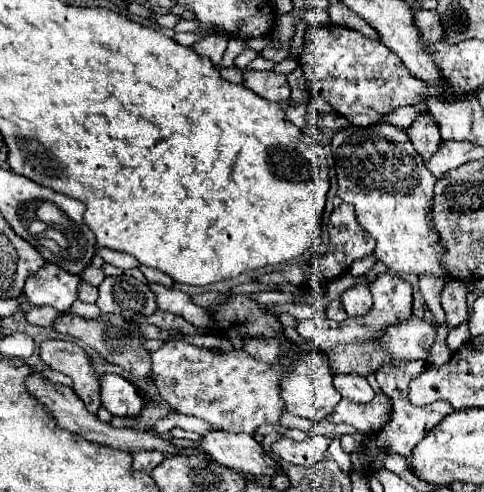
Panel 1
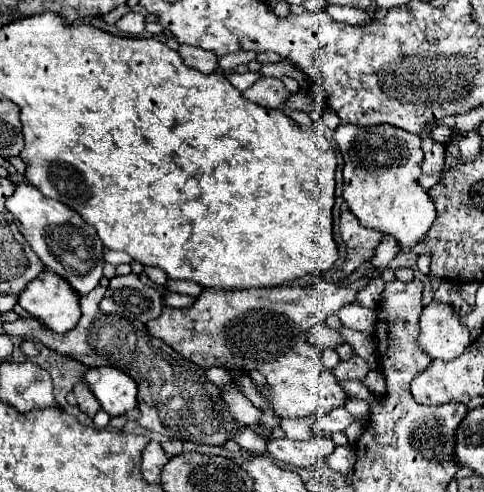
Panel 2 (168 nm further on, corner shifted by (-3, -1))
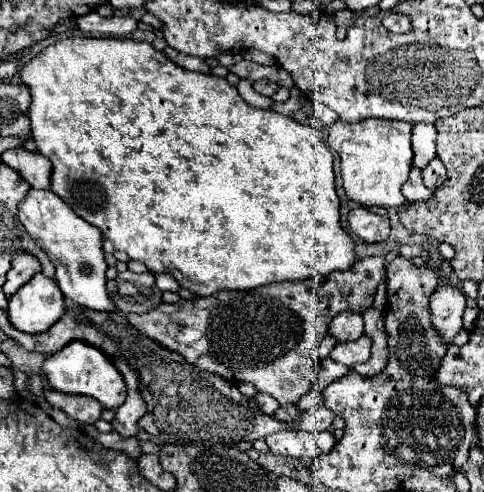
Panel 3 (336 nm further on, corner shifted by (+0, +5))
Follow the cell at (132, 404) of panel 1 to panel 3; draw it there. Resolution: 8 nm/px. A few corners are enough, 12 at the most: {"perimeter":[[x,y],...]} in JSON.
{"perimeter":[[85,341],[43,363],[49,385],[95,397],[105,409],[127,399],[117,367]]}

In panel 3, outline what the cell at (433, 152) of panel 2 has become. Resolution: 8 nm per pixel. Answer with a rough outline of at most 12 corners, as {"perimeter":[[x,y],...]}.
{"perimeter":[[435,157],[423,167],[423,183],[433,191],[445,181],[445,165]]}

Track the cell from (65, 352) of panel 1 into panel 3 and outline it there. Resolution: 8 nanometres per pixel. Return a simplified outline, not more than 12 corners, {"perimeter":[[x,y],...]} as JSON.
{"perimeter":[[45,387],[45,399],[79,423],[95,423],[101,403],[93,397]]}

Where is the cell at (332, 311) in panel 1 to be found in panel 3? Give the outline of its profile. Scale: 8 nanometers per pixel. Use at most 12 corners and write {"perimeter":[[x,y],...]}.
{"perimeter":[[371,339],[339,341],[329,357],[345,367],[371,357]]}

